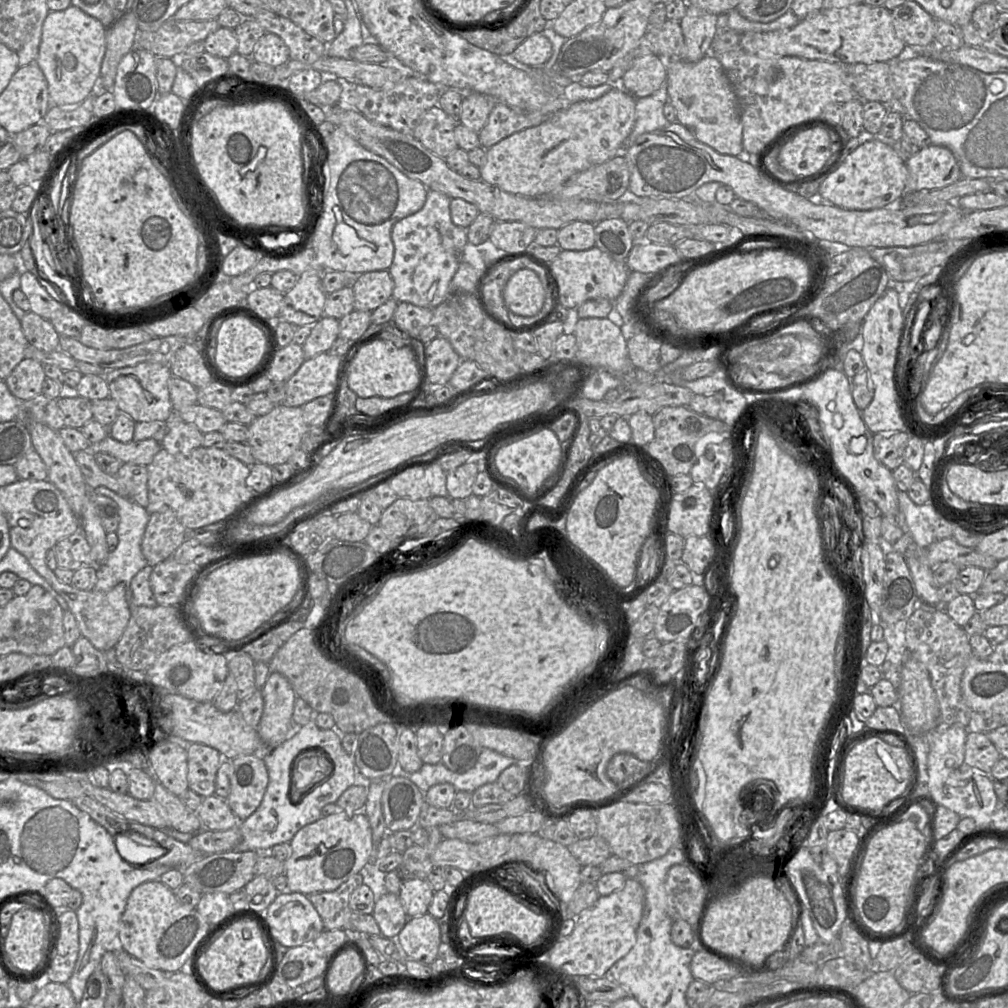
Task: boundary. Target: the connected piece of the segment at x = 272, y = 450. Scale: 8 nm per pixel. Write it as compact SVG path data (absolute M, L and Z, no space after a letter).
M276 405L269 413L256 416L248 426L246 443L256 462L274 466L286 463L288 459L300 448L300 443L308 430L302 407Z

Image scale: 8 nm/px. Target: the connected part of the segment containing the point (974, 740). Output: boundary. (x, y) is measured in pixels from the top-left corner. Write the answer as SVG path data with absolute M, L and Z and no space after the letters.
M970 729L965 742L965 762L984 774L990 774L1001 758L986 733Z

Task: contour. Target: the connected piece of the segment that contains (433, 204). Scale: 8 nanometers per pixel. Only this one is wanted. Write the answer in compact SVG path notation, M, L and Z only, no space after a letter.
M428 190L423 208L394 224L394 258L388 271L394 282L392 298L396 301L434 309L450 296L450 282L468 242L467 229L452 222L450 200L441 192Z

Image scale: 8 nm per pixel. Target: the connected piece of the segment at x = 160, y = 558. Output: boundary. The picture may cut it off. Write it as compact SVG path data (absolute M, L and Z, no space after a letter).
M173 510L151 513L141 544L149 566L156 566L173 555L188 538L188 530Z

